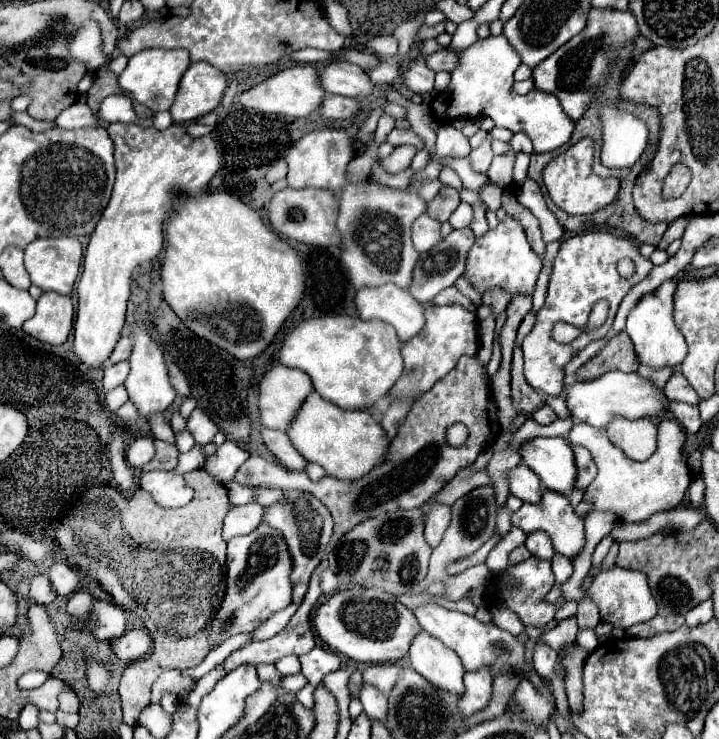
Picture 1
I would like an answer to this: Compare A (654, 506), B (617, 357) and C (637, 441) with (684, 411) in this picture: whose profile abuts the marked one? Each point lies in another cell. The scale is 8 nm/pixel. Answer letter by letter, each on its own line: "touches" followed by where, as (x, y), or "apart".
A: touches (679, 423)
B: apart
C: apart

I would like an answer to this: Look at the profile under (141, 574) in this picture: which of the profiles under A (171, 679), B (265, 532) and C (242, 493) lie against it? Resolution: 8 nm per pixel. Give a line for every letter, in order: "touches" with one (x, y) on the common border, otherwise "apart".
A: touches (157, 678)
B: touches (222, 598)
C: touches (227, 495)

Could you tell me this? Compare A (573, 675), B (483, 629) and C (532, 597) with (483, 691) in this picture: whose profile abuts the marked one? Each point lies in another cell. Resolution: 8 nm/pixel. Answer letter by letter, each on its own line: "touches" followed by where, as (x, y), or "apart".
A: apart
B: touches (480, 668)
C: apart

